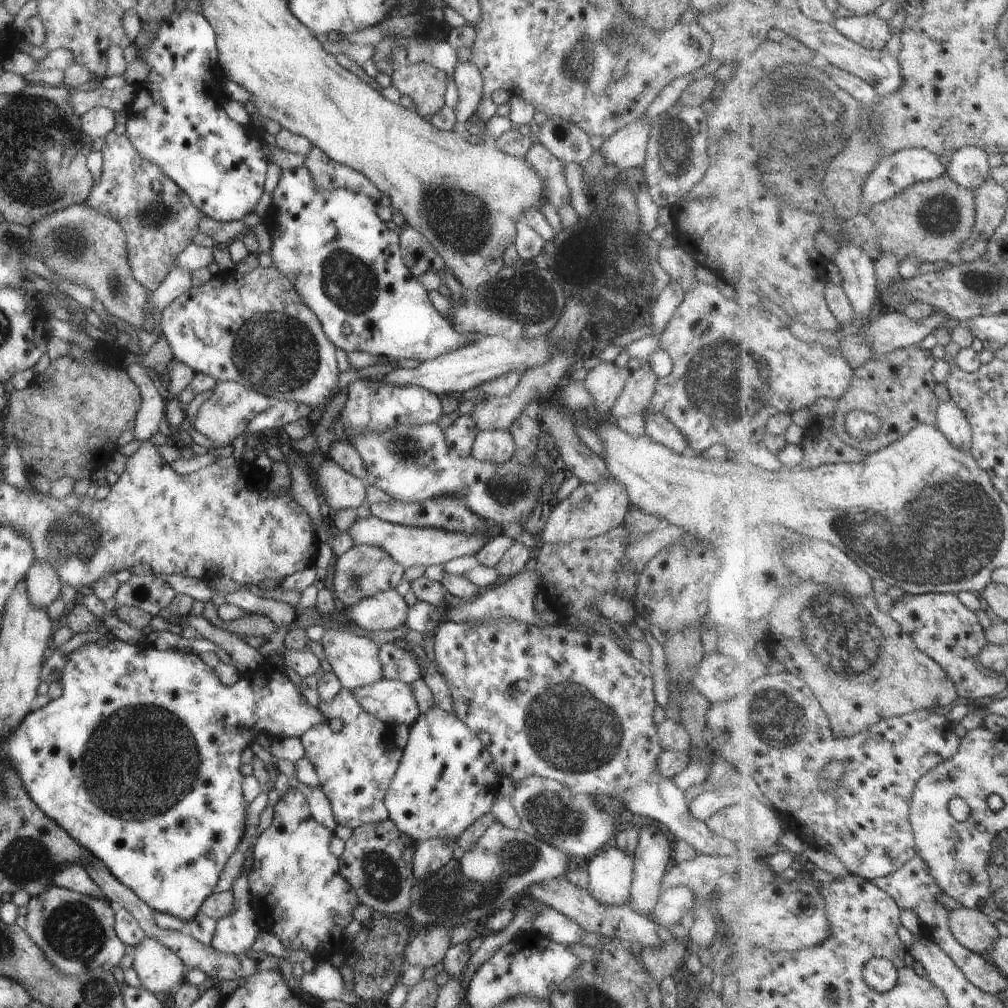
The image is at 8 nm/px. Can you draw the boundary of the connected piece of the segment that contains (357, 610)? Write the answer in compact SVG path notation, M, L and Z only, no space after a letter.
M394 590L376 592L344 609L345 616L365 631L391 630L405 622L409 605Z

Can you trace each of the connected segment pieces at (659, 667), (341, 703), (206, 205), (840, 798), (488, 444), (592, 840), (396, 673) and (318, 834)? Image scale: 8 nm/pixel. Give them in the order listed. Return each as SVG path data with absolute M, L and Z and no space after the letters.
M641 629L641 631L643 639L650 649L649 671L651 671L653 699L657 705L665 708L668 704L669 690L667 686L668 682L665 670L664 650L648 630Z
M341 687L325 702L319 699L316 706L327 718L337 718L344 727L334 733L327 724L317 724L306 730L301 736L301 747L304 756L317 774L320 789L329 801L333 818L337 825L357 828L362 824L375 824L388 818L384 805L384 796L391 777L397 768L402 750L393 743L393 732L384 722L378 721L373 715L367 714L355 700L355 697L346 688Z
M187 7L183 10L176 11L175 8L166 17L163 17L153 28L152 34L154 37L152 41L146 46L139 49L138 44L136 46L136 58L145 62L149 66L149 72L142 81L139 81L137 85L133 85L137 92L138 98L133 101L134 108L129 114L125 125L124 135L131 141L131 144L135 147L137 153L145 161L152 162L153 165L157 165L161 173L165 177L172 180L191 200L192 204L200 210L202 215L212 218L216 221L229 222L243 218L245 214L249 214L253 211L254 206L259 200L263 192L263 180L265 180L265 167L268 163L265 157L265 152L261 144L259 144L259 138L251 138L245 128L238 121L231 120L224 111L223 105L226 104L229 99L225 96L222 88L222 81L225 78L223 76L218 62L217 62L217 49L215 46L215 33L211 28L211 25L207 22L207 19L197 11L191 11Z
M787 670L762 673L753 692L749 686L725 702L711 703L706 720L714 729L712 752L758 785L769 814L780 815L801 840L835 853L853 875L868 881L889 876L919 856L910 821L915 789L921 778L954 757L962 746L962 738L953 729L955 724L928 709L882 720L852 737L837 737L831 718L811 687Z
M504 430L479 431L471 445L470 456L478 461L502 463L514 456L514 442Z
M537 775L519 780L519 786L510 794L510 803L520 820L517 830L562 850L571 865L584 863L609 844L613 820L617 818L614 813L598 809L592 795L572 795L560 782Z
M383 643L378 652L378 659L383 668L382 676L386 679L410 685L422 676L416 660L395 644Z
M295 792L281 795L273 806L272 822L256 838L247 880L250 896L259 902L259 910L275 906L275 922L271 928L285 951L293 954L306 951L327 960L339 951L351 912L358 898L342 877L338 858L329 851L333 834L313 820L306 795Z

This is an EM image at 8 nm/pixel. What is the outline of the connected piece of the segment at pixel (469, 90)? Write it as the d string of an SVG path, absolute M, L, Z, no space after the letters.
M470 60L457 64L453 70L453 78L458 94L454 115L457 122L467 124L467 118L475 113L477 102L482 96L483 78Z

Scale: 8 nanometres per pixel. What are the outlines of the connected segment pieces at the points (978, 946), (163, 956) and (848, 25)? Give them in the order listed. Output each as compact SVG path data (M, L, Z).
M950 910L950 925L955 938L969 950L985 956L995 948L1000 937L994 922L982 910Z
M143 937L134 948L132 967L141 981L141 988L153 994L169 994L172 986L181 984L185 972L181 959L154 938Z
M876 13L839 17L833 25L841 34L868 49L883 50L891 38L889 24Z

